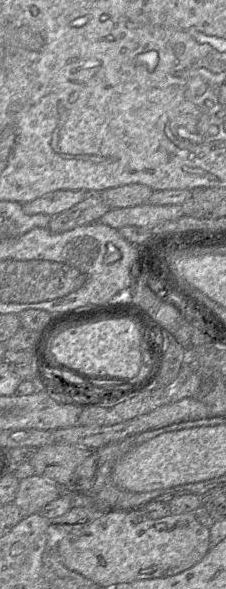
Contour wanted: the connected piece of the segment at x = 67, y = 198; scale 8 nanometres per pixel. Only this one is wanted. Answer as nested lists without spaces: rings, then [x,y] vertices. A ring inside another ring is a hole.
[[[60,189],[23,203],[22,208],[27,214],[45,213],[55,216],[83,201],[89,193],[86,190]]]

